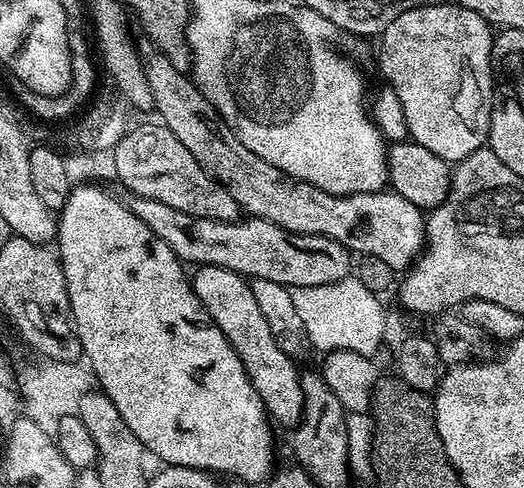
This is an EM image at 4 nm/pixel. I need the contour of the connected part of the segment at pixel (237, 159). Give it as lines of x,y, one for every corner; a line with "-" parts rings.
159,53
145,54
142,62
150,85
151,106
156,107
159,122
186,145
190,157
214,181
218,181
234,197
241,212
265,219
299,235
325,235
338,241
356,255
382,257
393,272
400,273
412,266
424,250
426,215
406,197
391,189
335,195
326,193
301,179
284,175
270,161
262,161
258,153
250,153
242,141
226,125
226,121
206,101
206,97
185,72
170,65
170,57

